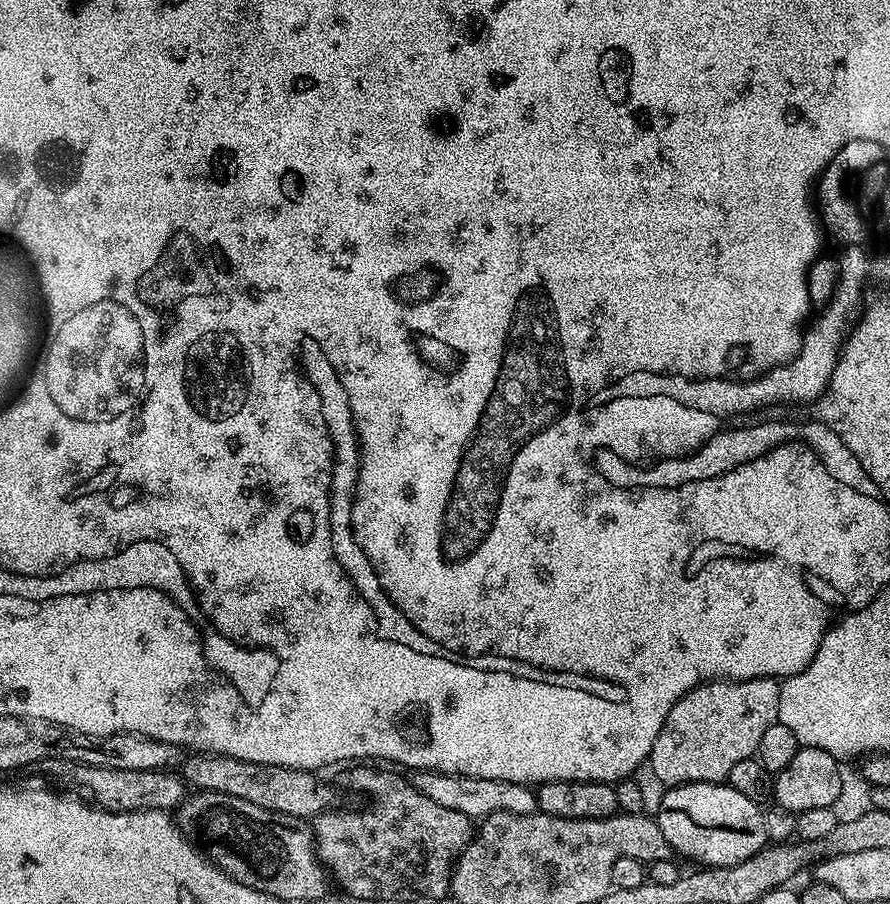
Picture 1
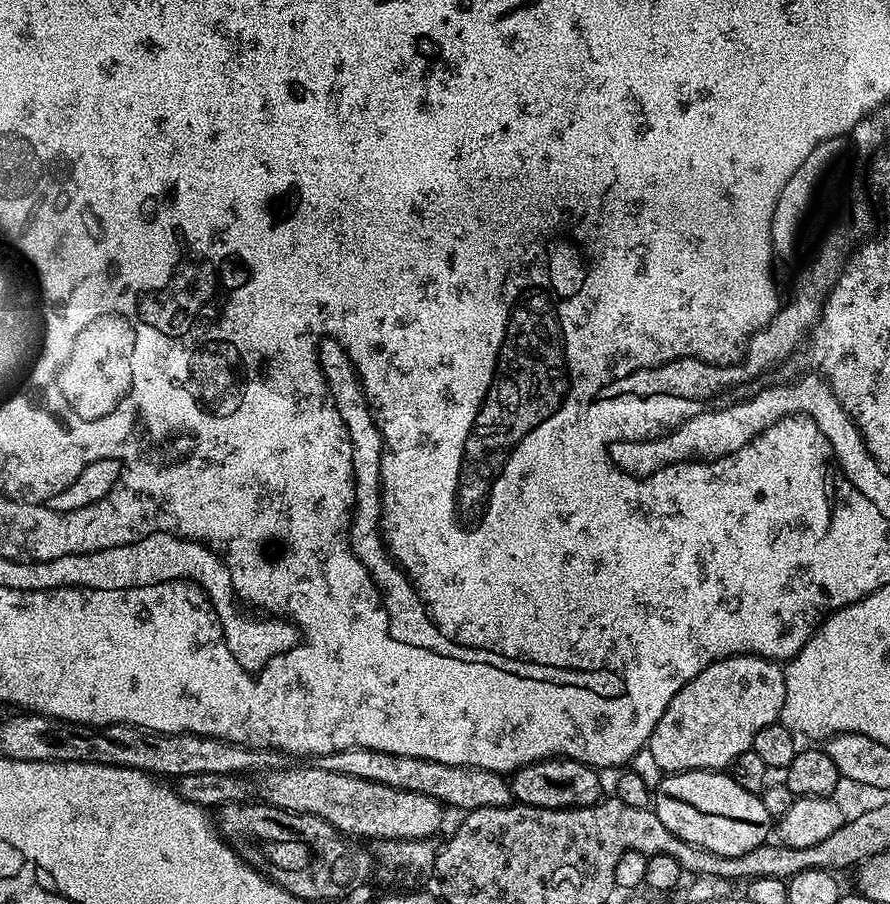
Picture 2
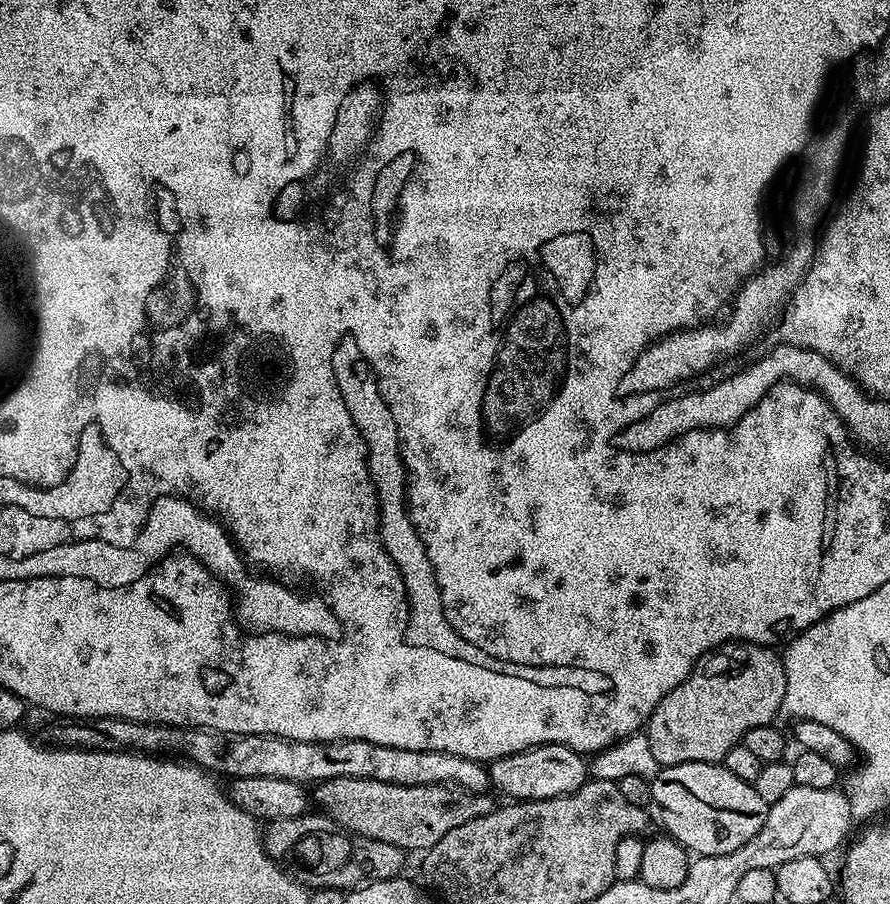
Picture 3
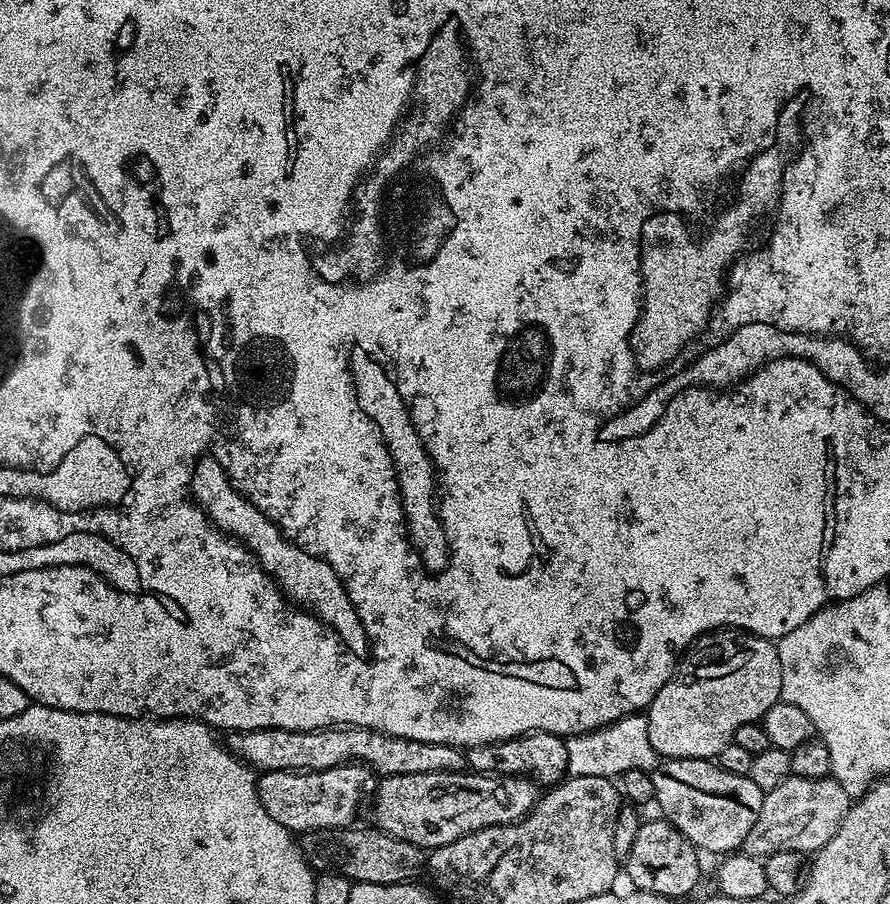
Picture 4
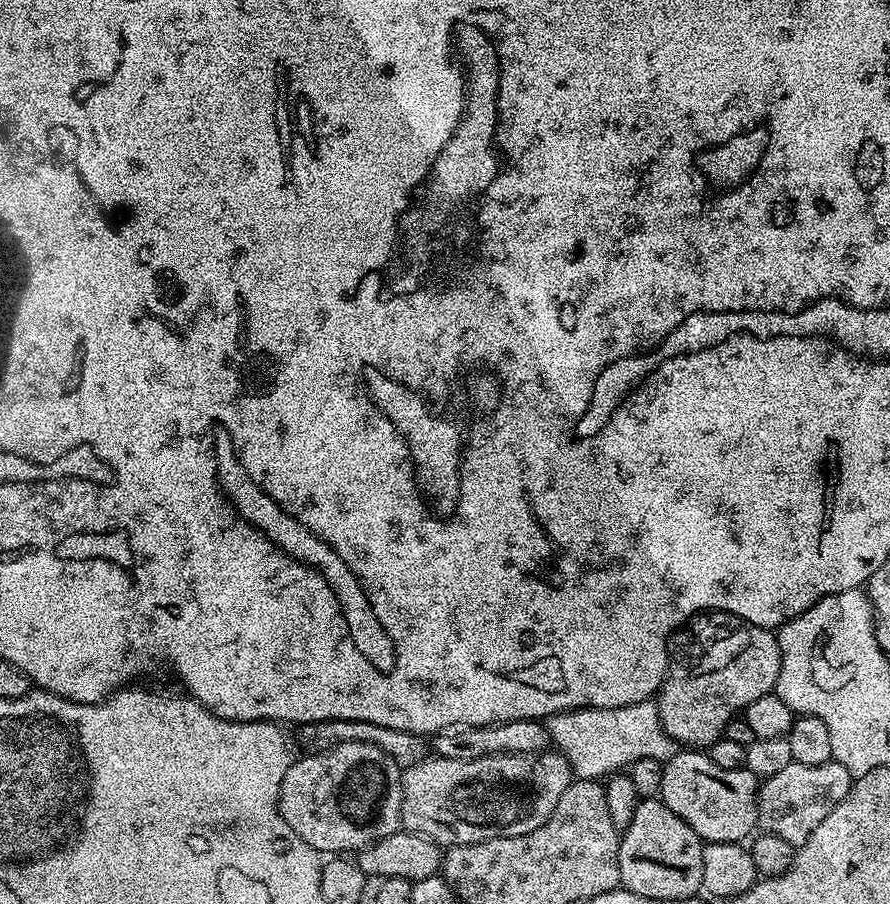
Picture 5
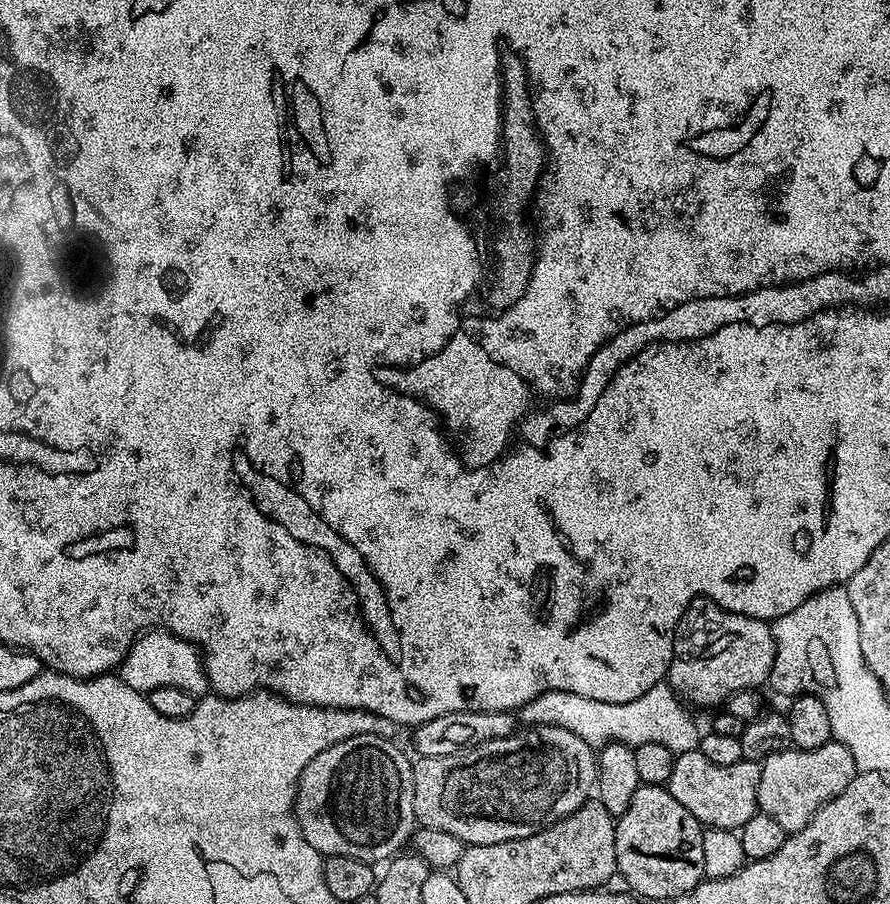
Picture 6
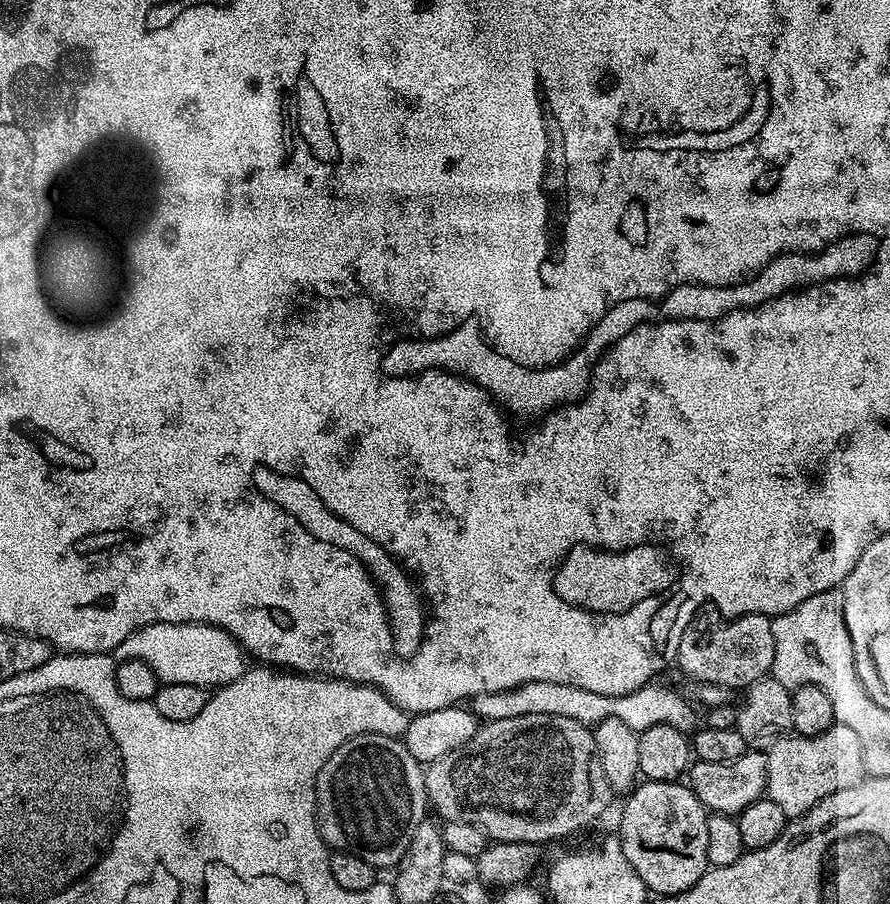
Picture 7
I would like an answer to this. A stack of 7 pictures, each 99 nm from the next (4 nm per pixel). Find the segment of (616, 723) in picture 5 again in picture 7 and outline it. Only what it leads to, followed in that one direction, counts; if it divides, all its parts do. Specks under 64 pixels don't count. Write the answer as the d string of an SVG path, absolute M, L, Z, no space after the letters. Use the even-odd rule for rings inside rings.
M526 682L505 692L487 692L475 697L470 707L481 721L502 718L522 718L526 714L554 714L562 718L574 718L580 724L594 726L606 718L619 718L626 726L643 730L650 726L674 726L674 730L692 734L698 728L698 712L691 708L682 697L668 688L659 688L653 682L645 688L621 696L594 694L590 690L578 690L578 686L562 686L558 682Z

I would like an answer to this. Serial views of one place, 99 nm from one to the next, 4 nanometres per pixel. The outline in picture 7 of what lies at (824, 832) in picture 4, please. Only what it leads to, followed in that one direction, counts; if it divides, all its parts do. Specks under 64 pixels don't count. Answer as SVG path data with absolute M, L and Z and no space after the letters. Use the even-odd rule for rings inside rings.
M835 723L830 730L817 736L797 736L789 734L781 736L767 749L768 765L766 766L766 796L789 818L805 816L822 798L834 794L838 790L846 790L858 781L865 779L864 759L862 758L862 741L847 726Z

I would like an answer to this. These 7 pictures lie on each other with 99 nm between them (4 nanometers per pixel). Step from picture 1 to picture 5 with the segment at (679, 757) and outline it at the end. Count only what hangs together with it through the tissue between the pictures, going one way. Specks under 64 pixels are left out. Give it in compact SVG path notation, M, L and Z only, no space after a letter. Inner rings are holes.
M705 610L692 617L673 635L668 653L668 673L658 693L660 721L677 745L708 750L723 737L726 726L737 719L752 702L771 693L778 682L780 642L775 631L759 628L728 612Z

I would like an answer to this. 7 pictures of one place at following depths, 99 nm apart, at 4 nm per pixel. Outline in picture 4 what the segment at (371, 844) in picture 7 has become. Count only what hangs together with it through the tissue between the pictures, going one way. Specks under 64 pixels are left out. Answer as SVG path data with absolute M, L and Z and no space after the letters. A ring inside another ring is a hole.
M353 762L321 772L265 772L257 779L256 789L266 814L270 814L274 822L289 832L328 834L333 830L351 828L357 823L356 811L364 795L367 792L369 795L373 780L373 773L369 769L359 762Z

